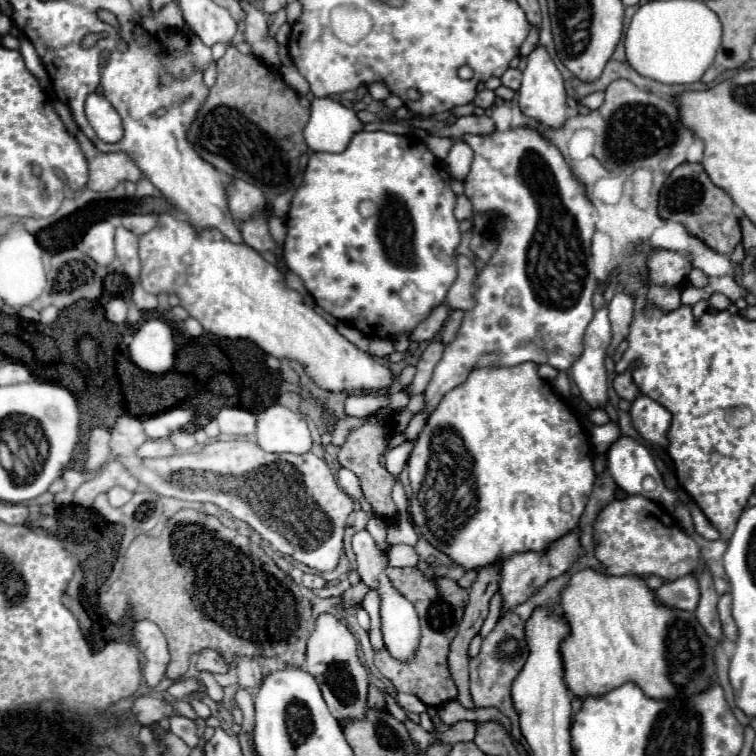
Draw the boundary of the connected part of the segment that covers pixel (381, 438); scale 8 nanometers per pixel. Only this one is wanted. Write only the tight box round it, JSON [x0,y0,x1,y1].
[339,422,397,518]

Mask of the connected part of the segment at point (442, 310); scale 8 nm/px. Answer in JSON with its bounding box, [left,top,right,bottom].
[409,304,449,342]

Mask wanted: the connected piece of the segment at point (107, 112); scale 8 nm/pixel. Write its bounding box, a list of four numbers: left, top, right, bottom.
[85,94,123,142]

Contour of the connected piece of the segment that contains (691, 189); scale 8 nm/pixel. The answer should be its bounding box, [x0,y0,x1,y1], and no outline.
[659,162,741,256]

